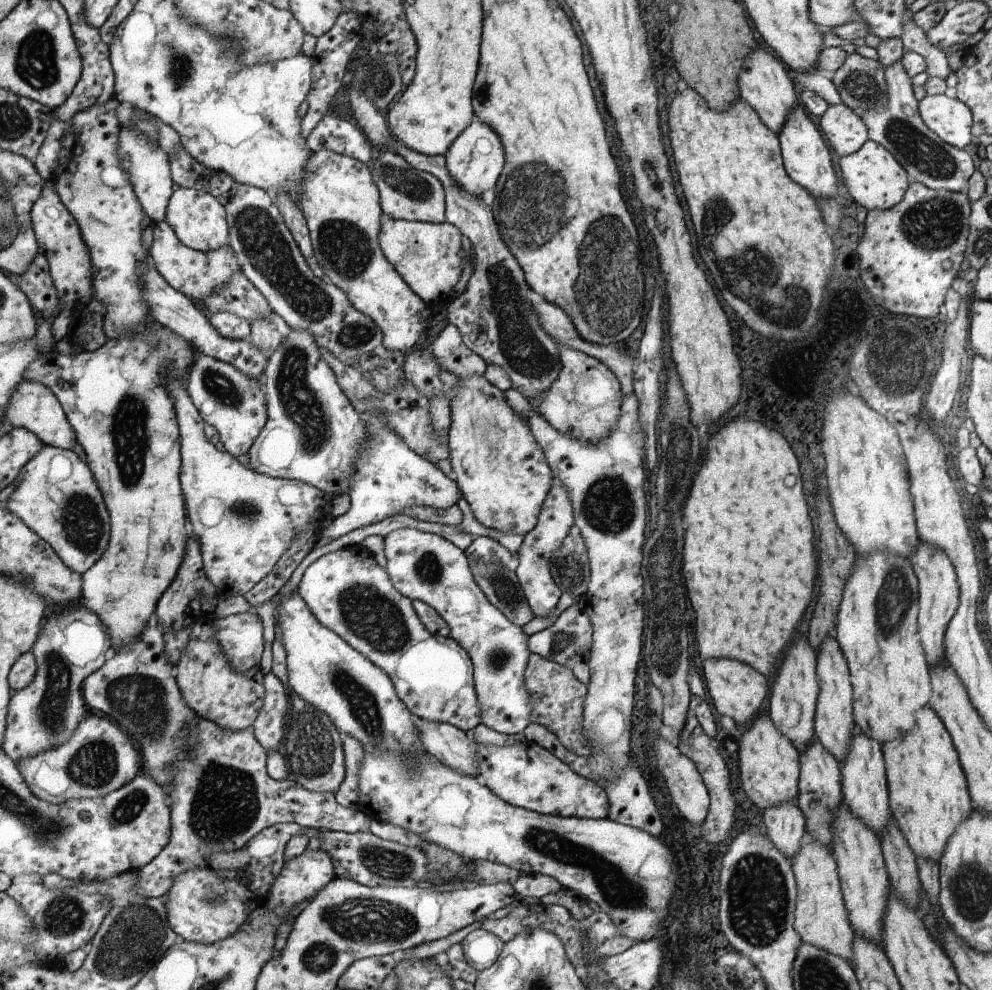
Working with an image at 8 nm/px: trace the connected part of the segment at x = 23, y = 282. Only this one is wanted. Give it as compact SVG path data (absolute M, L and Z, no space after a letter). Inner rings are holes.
M36 253L26 272L21 274L17 280L20 288L30 297L36 310L45 320L52 321L57 316L59 300L51 277L49 262L44 253Z

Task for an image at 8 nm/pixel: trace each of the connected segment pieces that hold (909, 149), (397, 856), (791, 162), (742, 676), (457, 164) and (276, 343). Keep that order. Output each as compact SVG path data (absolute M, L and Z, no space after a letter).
M902 57L885 68L887 103L883 107L865 111L861 116L868 127L869 138L896 157L910 180L921 182L934 190L965 192L969 178L976 170L974 161L966 150L945 143L924 124L919 113L919 101L912 91L911 76L905 71L901 60Z
M369 830L355 833L344 831L316 832L322 840L319 850L328 853L338 879L354 879L367 887L416 887L425 880L427 858L418 847L407 847L373 835Z
M797 102L793 104L787 119L779 128L778 137L781 142L783 165L788 176L794 182L806 188L812 196L838 198L832 154L830 154L830 150L828 150L828 146L824 142L825 137L818 131L806 111Z
M703 660L704 680L714 708L721 714L733 718L738 728L744 728L758 714L760 706L768 696L768 678L762 676L748 664L734 660Z
M476 119L472 120L467 130L451 144L450 150L445 154L445 161L451 179L468 194L481 197L483 192L496 186L507 159L498 134L486 122Z
M272 312L268 317L251 324L250 342L262 349L269 358L291 334L291 329L291 325L279 314Z

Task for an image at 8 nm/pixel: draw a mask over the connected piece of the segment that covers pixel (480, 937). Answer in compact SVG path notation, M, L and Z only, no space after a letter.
M482 927L470 932L461 941L466 962L478 973L490 968L497 961L503 944L503 940L497 934Z

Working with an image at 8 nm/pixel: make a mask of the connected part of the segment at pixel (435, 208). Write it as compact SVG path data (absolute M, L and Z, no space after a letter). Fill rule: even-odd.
M380 152L366 164L378 185L384 216L407 221L439 223L447 220L446 189L439 177L413 167L400 153Z

